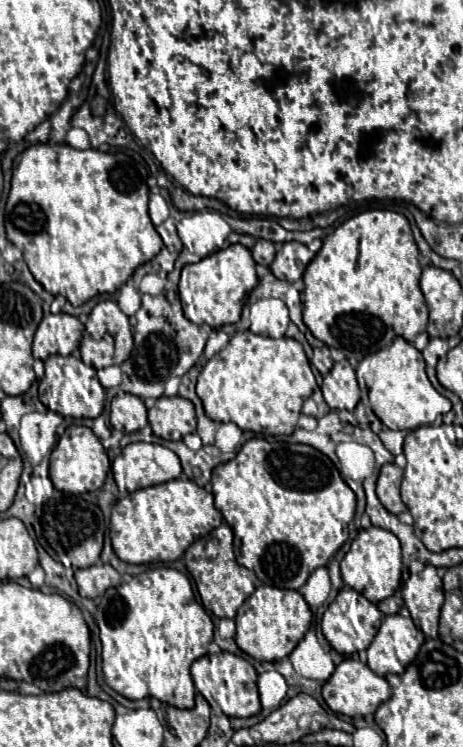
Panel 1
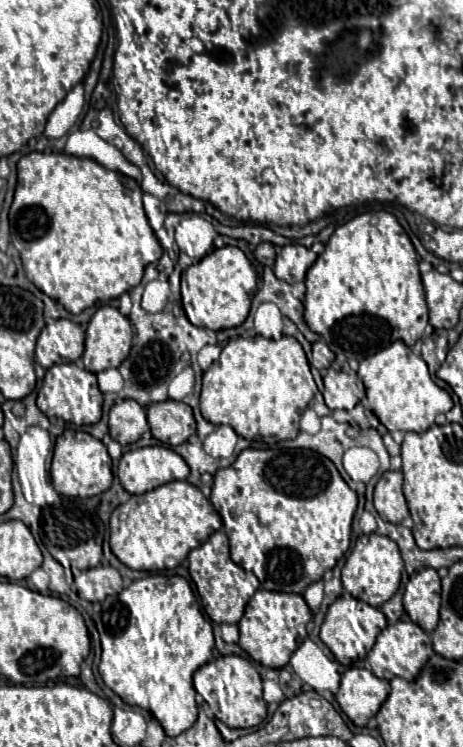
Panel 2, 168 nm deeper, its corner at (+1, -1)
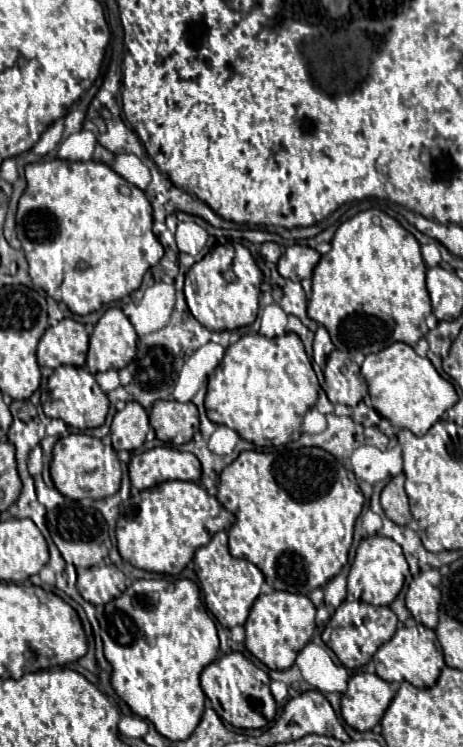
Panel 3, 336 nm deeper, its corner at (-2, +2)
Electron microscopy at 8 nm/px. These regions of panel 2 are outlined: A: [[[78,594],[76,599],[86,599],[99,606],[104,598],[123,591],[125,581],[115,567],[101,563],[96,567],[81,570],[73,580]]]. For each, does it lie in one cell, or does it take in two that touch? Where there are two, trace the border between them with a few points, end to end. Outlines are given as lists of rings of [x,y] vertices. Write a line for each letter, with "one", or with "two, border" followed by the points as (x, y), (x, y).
A: one

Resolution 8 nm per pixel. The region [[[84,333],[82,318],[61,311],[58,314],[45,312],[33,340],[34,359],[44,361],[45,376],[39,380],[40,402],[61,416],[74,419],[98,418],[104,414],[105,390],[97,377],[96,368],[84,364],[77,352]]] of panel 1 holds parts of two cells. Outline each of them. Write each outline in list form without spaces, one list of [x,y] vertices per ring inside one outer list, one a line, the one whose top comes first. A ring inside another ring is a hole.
[[[61,311],[58,314],[45,312],[33,340],[34,359],[47,360],[47,357],[60,354],[72,355],[77,352],[84,333],[82,318]]]
[[[79,354],[47,357],[47,360],[44,360],[44,369],[45,376],[38,383],[38,397],[48,410],[74,419],[98,418],[104,414],[106,393],[97,377],[97,370],[84,364]]]

